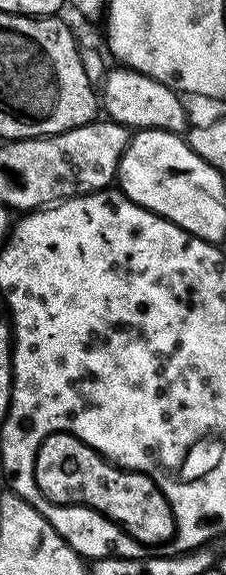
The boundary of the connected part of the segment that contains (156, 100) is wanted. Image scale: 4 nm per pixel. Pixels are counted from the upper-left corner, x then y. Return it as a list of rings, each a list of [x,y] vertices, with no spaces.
[[[117,66],[115,70],[107,72],[102,84],[102,107],[108,110],[106,115],[109,120],[129,129],[155,129],[179,135],[189,130],[190,122],[183,98],[171,87],[127,67]]]

